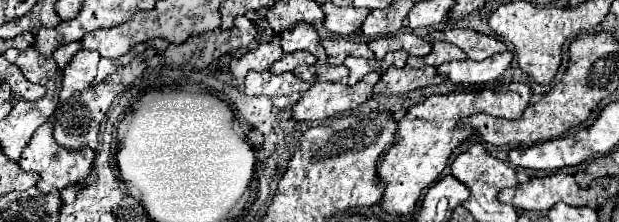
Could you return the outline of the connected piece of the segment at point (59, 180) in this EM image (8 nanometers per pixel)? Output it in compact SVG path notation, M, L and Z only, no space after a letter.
M31 137L29 145L23 149L21 153L21 159L19 159L19 165L23 171L37 171L41 175L37 187L43 191L43 193L49 193L53 187L61 187L65 189L69 183L73 181L83 181L91 167L93 167L93 159L95 159L95 153L93 149L79 149L79 151L69 151L61 145L57 145L57 141L53 137Z

